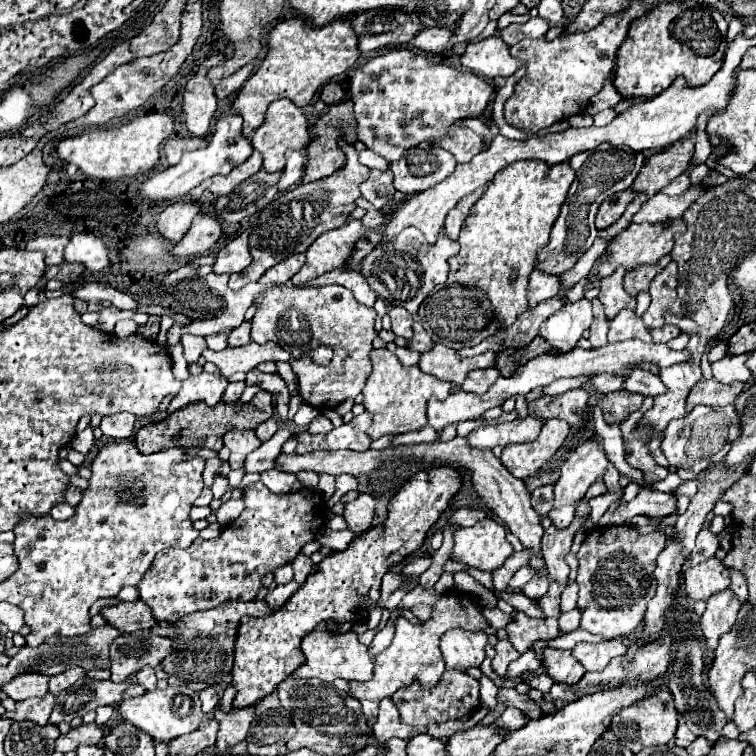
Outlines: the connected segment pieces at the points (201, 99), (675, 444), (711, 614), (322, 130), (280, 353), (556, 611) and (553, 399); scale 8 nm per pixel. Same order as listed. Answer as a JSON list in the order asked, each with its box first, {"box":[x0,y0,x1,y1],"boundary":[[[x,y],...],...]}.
[{"box":[182,54,224,136],"boundary":[[[222,54],[210,56],[198,68],[198,72],[188,80],[188,84],[184,88],[182,110],[186,116],[186,128],[194,136],[206,136],[210,122],[212,122],[212,116],[216,112],[216,94],[214,94],[212,82],[206,80],[206,72],[210,66],[216,66],[220,60],[224,60]]]},{"box":[662,406,740,480],"boundary":[[[696,406],[686,418],[672,420],[662,438],[662,452],[668,458],[670,466],[676,468],[682,480],[692,480],[696,474],[706,470],[712,464],[712,456],[722,448],[724,442],[730,440],[732,426],[738,426],[740,420],[734,412],[734,406],[724,408],[710,408],[710,406]]]},{"box":[700,588,742,650],"boundary":[[[726,588],[726,590],[722,590],[722,592],[708,598],[706,610],[700,618],[700,628],[704,632],[708,650],[714,650],[720,636],[730,632],[740,606],[742,604],[740,604],[738,596],[730,588]]]},{"box":[302,100,358,182],"boundary":[[[342,100],[334,106],[330,106],[326,112],[320,114],[320,118],[309,126],[310,134],[314,134],[314,140],[306,148],[306,166],[304,166],[304,174],[302,174],[302,182],[314,182],[314,180],[320,180],[320,178],[326,178],[330,176],[332,172],[336,172],[342,164],[344,164],[344,152],[340,150],[338,146],[338,136],[340,132],[344,132],[344,140],[346,142],[356,142],[356,128],[358,128],[358,122],[354,120],[354,112],[352,112],[352,100]]]},{"box":[202,342,292,378],"boundary":[[[248,342],[246,346],[236,346],[236,348],[228,346],[220,352],[206,348],[202,352],[202,356],[208,362],[216,364],[220,368],[222,376],[226,376],[226,378],[236,372],[248,372],[248,370],[256,368],[260,362],[268,362],[268,360],[272,360],[272,362],[286,360],[288,362],[292,358],[284,348],[280,348],[274,342],[266,342],[266,344]]]},{"box":[506,606,560,654],"boundary":[[[552,606],[552,616],[546,616],[546,612],[544,615],[544,620],[534,620],[524,612],[512,614],[512,622],[506,626],[506,632],[520,654],[526,652],[534,640],[550,640],[558,636],[560,608]]]},{"box":[530,388,588,424],"boundary":[[[582,388],[568,390],[558,396],[542,396],[534,402],[530,402],[530,416],[534,418],[562,418],[568,424],[576,424],[588,402],[588,392]]]}]

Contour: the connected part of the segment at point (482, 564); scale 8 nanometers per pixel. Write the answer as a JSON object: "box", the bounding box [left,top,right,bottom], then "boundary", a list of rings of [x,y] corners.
{"box":[450,518,512,572],"boundary":[[[482,518],[474,526],[458,528],[454,532],[450,560],[492,572],[494,568],[500,568],[512,552],[504,526],[492,518]]]}

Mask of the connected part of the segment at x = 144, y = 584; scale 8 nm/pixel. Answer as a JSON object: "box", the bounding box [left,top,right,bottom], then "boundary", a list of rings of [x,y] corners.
{"box":[138,482,325,624],"boundary":[[[256,482],[244,490],[244,502],[246,508],[242,510],[242,514],[232,524],[228,524],[218,538],[212,540],[196,538],[188,548],[170,548],[154,558],[152,566],[138,582],[138,594],[140,600],[144,600],[152,608],[152,614],[158,622],[174,624],[186,614],[216,608],[224,600],[244,600],[244,602],[254,600],[258,590],[262,588],[262,578],[274,572],[278,566],[292,562],[300,554],[300,548],[316,538],[318,528],[322,526],[322,522],[325,522],[325,517],[322,515],[322,510],[325,510],[324,498],[320,496],[318,490],[312,488],[274,494],[262,482]]]}

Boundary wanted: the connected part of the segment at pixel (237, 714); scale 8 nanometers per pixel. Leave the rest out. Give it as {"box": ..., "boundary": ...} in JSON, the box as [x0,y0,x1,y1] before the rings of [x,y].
{"box":[216,708,254,754],"boundary":[[[242,708],[242,710],[232,710],[228,714],[216,710],[216,720],[220,720],[220,730],[218,730],[218,754],[228,754],[228,750],[232,746],[236,746],[238,742],[246,740],[251,724],[248,720],[254,720],[252,710]]]}

